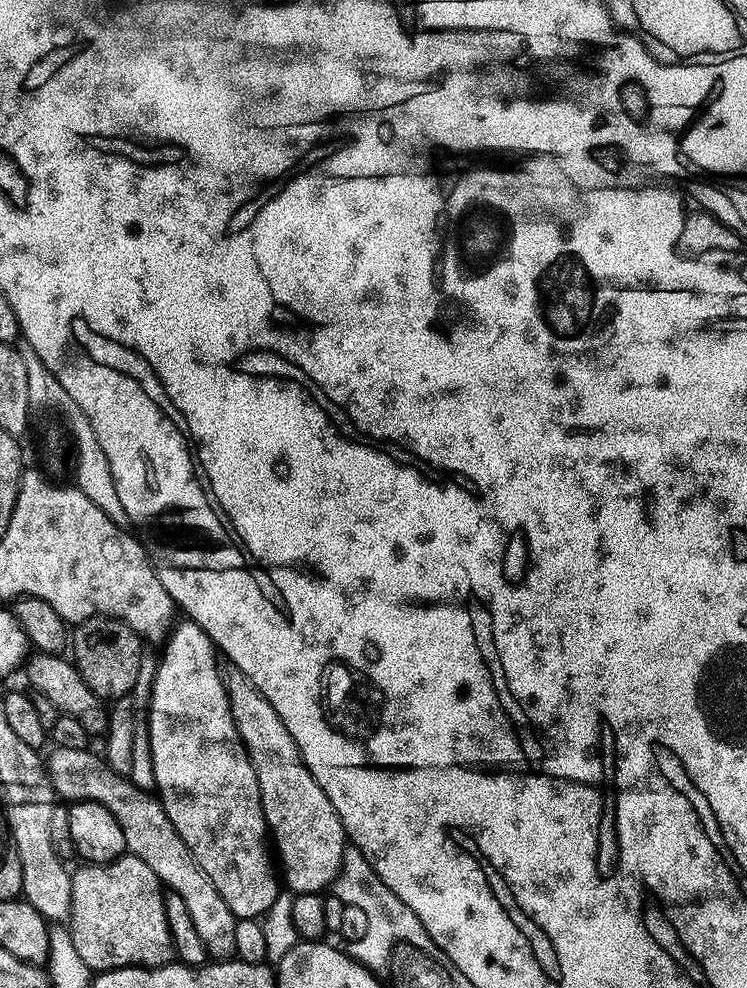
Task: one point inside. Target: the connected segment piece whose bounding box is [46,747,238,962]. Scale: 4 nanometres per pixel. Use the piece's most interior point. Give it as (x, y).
(148, 833)

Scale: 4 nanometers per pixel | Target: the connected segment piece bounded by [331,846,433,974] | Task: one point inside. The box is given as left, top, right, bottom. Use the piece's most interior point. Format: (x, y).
(357, 884)

